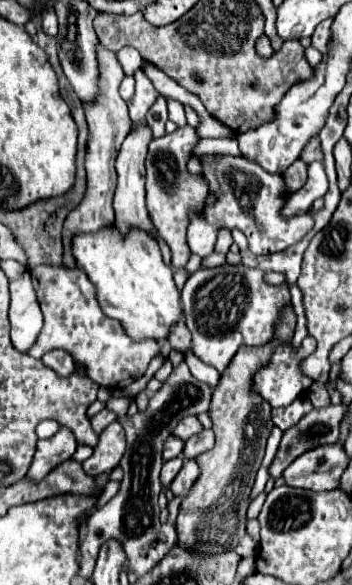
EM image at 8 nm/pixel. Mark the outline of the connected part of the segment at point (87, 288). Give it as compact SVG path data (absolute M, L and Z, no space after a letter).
M60 265L60 267L34 267L34 269L30 269L30 275L32 275L32 283L34 283L34 291L36 291L40 309L44 313L44 329L42 329L42 335L38 337L38 343L30 349L32 357L42 359L42 355L52 349L64 349L66 353L72 355L74 363L78 367L82 367L82 371L88 379L92 379L94 383L98 383L100 387L106 387L106 389L114 389L118 385L130 385L146 373L150 361L160 353L158 343L130 343L130 339L126 339L126 333L122 331L122 327L118 327L118 323L114 323L114 319L106 317L104 311L100 309L100 303L96 299L96 287L90 283L90 279L86 277L84 271L80 271L80 269L70 271L68 267Z

